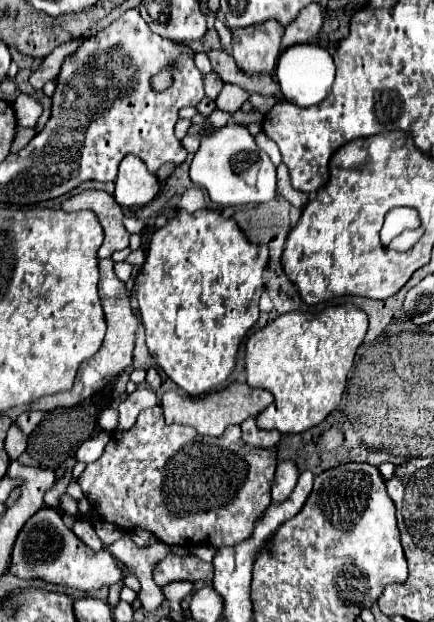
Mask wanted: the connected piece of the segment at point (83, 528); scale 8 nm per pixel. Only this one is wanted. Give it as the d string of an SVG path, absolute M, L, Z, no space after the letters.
M75 520L75 526L71 528L75 534L77 534L77 538L81 540L81 542L85 542L91 550L95 550L95 552L99 552L101 548L103 548L103 542L101 542L101 538L95 534L95 530L93 530L93 526L87 522L87 520Z

